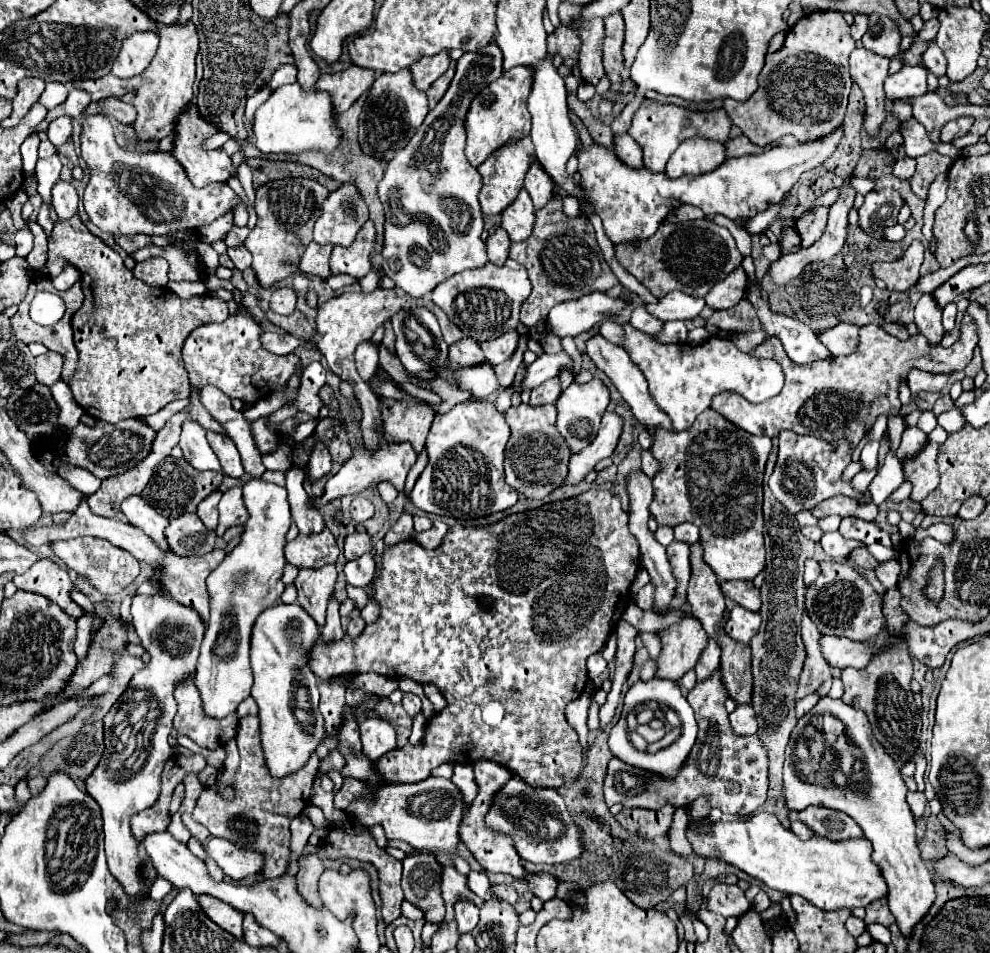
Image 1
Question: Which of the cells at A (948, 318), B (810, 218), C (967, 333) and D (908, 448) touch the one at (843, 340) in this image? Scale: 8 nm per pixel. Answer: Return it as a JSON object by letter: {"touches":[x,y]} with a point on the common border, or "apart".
{"A":"apart","B":"apart","C":{"touches":[854,351]},"D":"apart"}

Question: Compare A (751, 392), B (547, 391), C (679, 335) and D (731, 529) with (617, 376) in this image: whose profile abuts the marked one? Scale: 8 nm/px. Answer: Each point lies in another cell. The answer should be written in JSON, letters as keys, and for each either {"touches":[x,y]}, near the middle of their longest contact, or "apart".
{"A":{"touches":[648,386]},"B":"apart","C":"apart","D":{"touches":[662,429]}}

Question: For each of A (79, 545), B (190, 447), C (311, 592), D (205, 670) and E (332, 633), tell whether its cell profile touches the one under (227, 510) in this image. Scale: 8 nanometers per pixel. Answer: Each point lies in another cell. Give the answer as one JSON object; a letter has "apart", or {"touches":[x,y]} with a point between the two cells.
{"A":"apart","B":"apart","C":"apart","D":{"touches":[245,506]},"E":"apart"}

